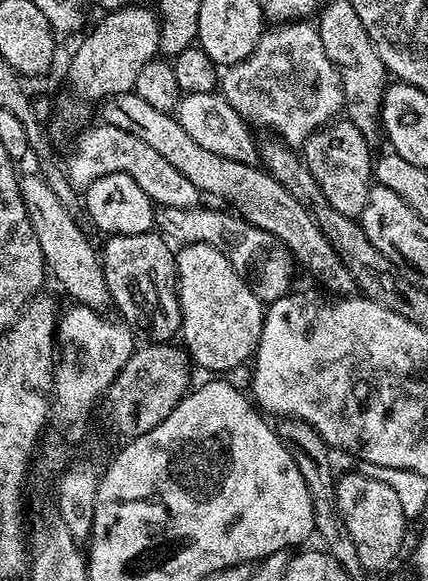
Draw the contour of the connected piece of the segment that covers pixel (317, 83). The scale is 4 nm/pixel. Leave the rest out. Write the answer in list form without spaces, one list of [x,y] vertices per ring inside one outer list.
[[[281,21],[262,34],[255,49],[247,58],[230,63],[220,72],[219,93],[250,124],[266,127],[282,143],[294,149],[304,145],[316,131],[332,123],[342,114],[344,105],[343,85],[335,65],[323,50],[316,26],[309,21]]]

